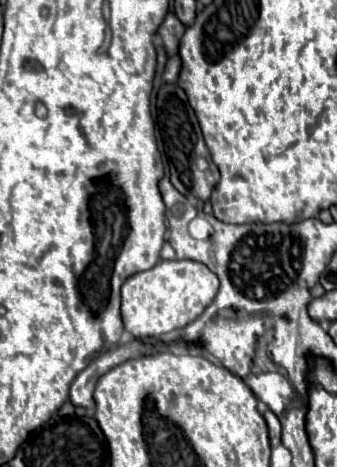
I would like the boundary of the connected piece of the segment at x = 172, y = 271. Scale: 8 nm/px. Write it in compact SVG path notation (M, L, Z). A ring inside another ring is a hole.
M159 261L153 269L129 277L121 289L121 317L125 329L137 337L161 337L193 323L215 299L219 279L197 261Z

